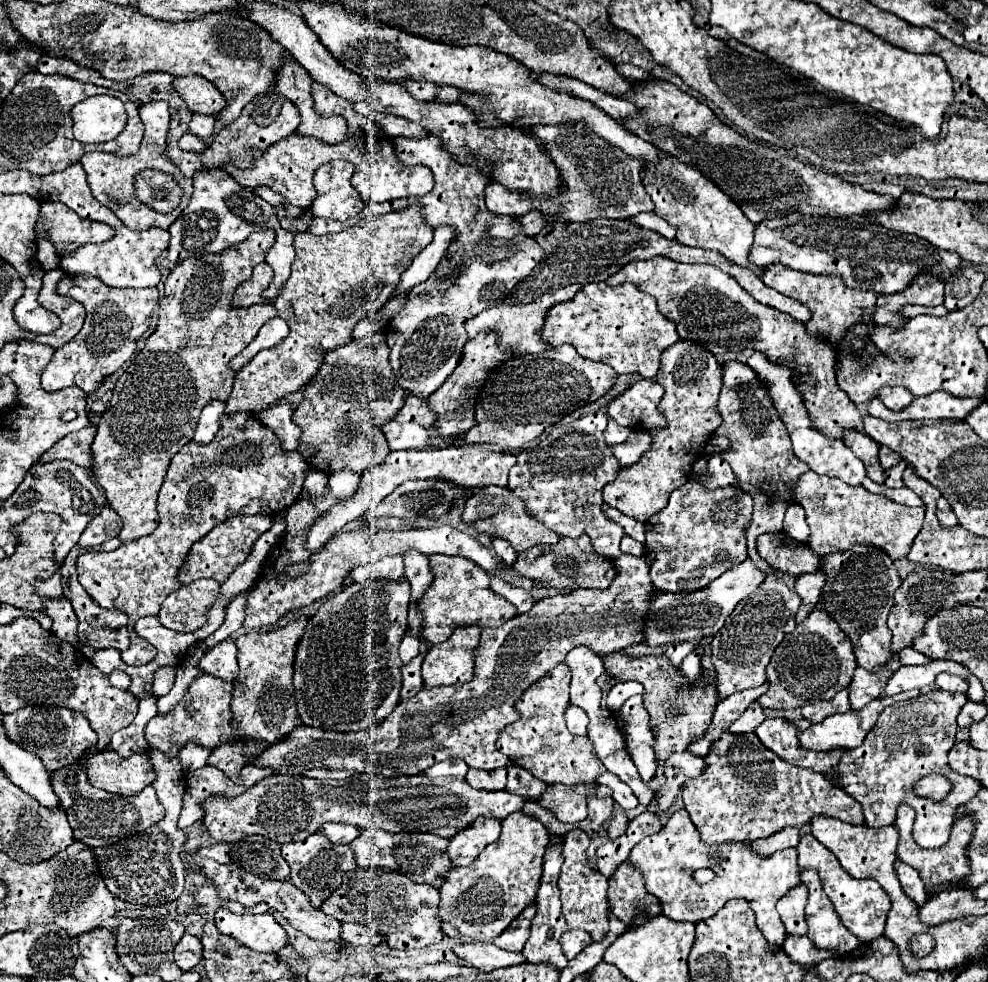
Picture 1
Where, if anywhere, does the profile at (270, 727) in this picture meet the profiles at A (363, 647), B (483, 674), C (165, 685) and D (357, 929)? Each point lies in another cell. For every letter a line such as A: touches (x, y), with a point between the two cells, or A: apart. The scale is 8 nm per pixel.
A: touches (292, 673)
B: touches (274, 742)
C: apart
D: apart

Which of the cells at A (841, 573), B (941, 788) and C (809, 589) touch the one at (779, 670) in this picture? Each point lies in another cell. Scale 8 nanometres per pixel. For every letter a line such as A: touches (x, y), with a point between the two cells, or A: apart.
A: touches (841, 630)
B: apart
C: touches (807, 615)

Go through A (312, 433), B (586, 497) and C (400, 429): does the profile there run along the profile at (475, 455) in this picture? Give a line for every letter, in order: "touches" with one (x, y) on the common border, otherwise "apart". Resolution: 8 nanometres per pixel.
A: touches (376, 464)
B: touches (509, 470)
C: touches (407, 449)

